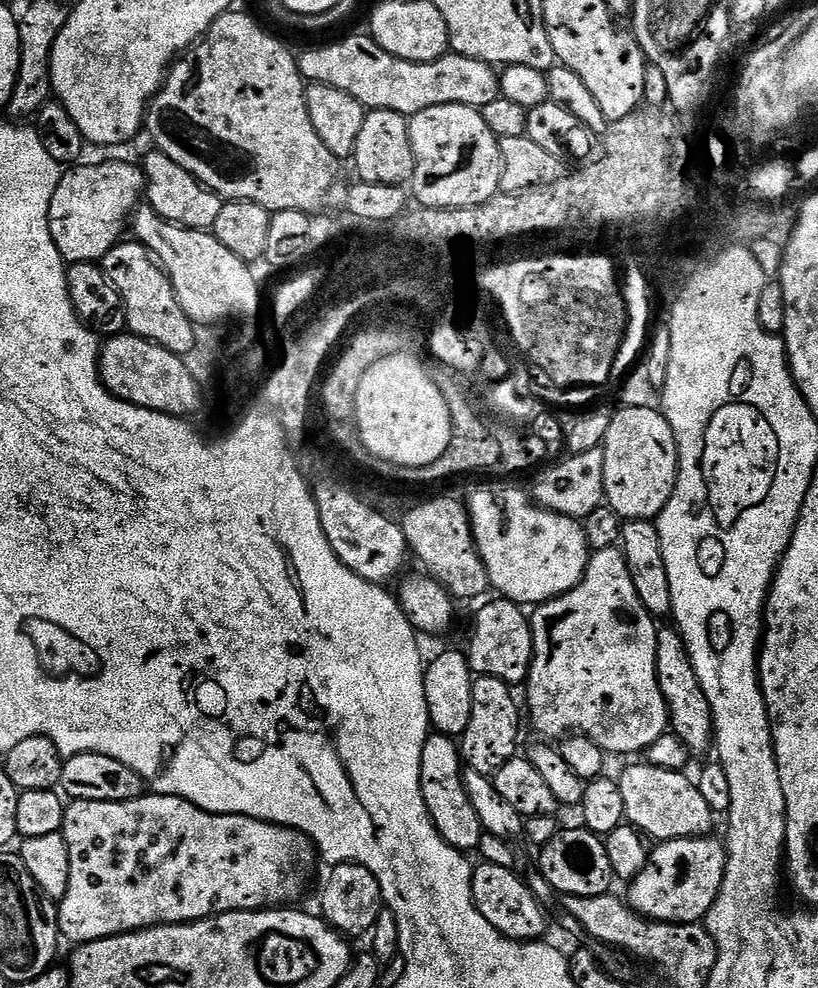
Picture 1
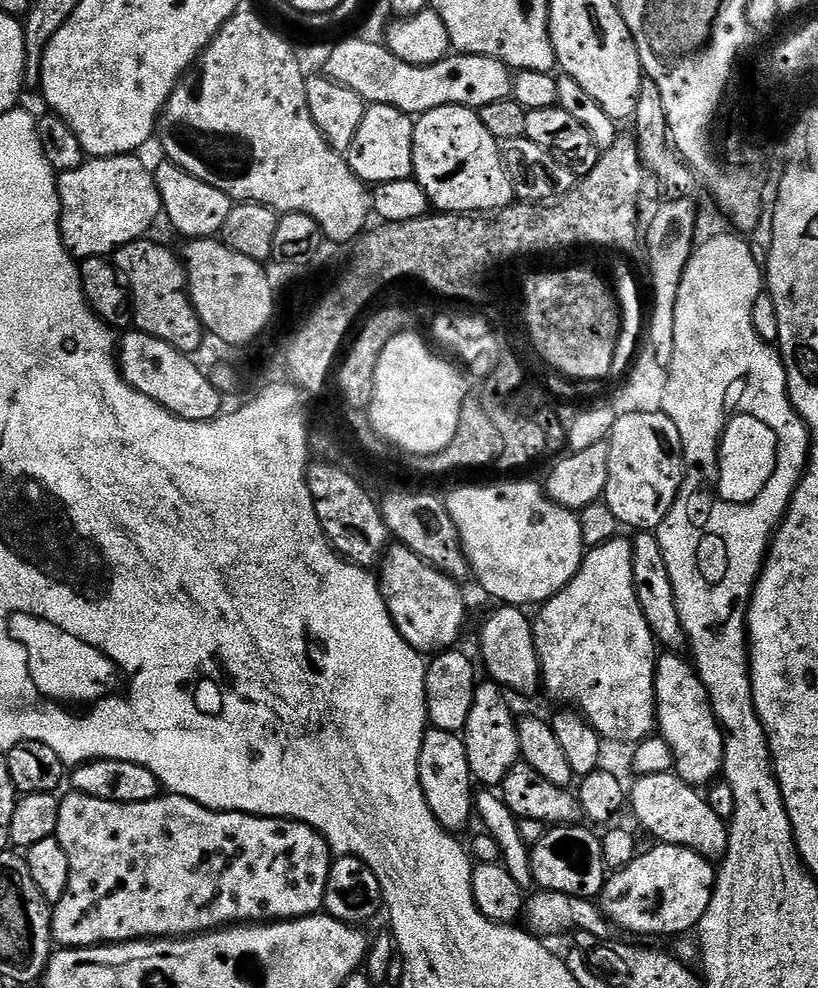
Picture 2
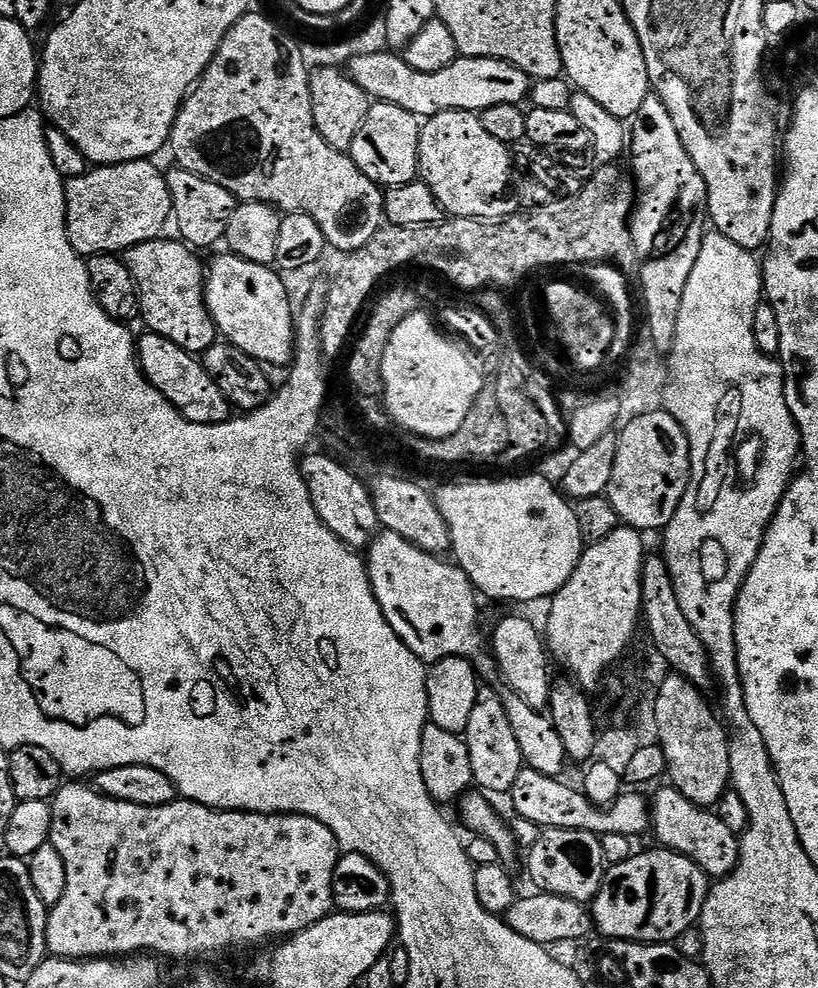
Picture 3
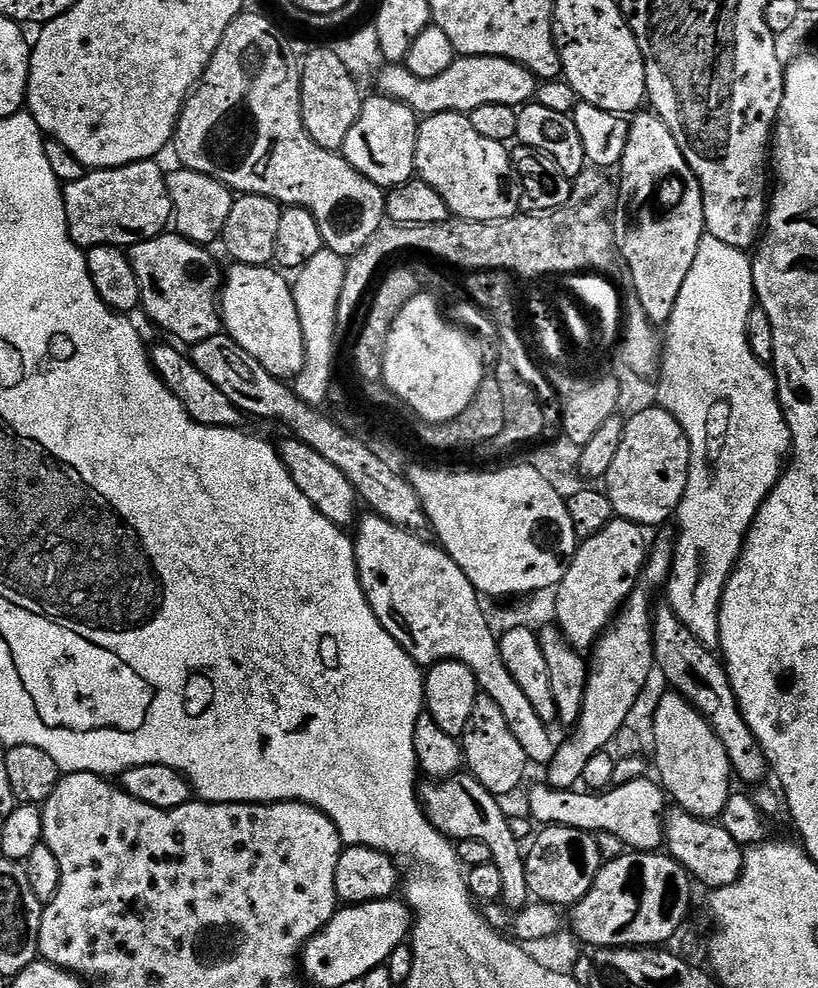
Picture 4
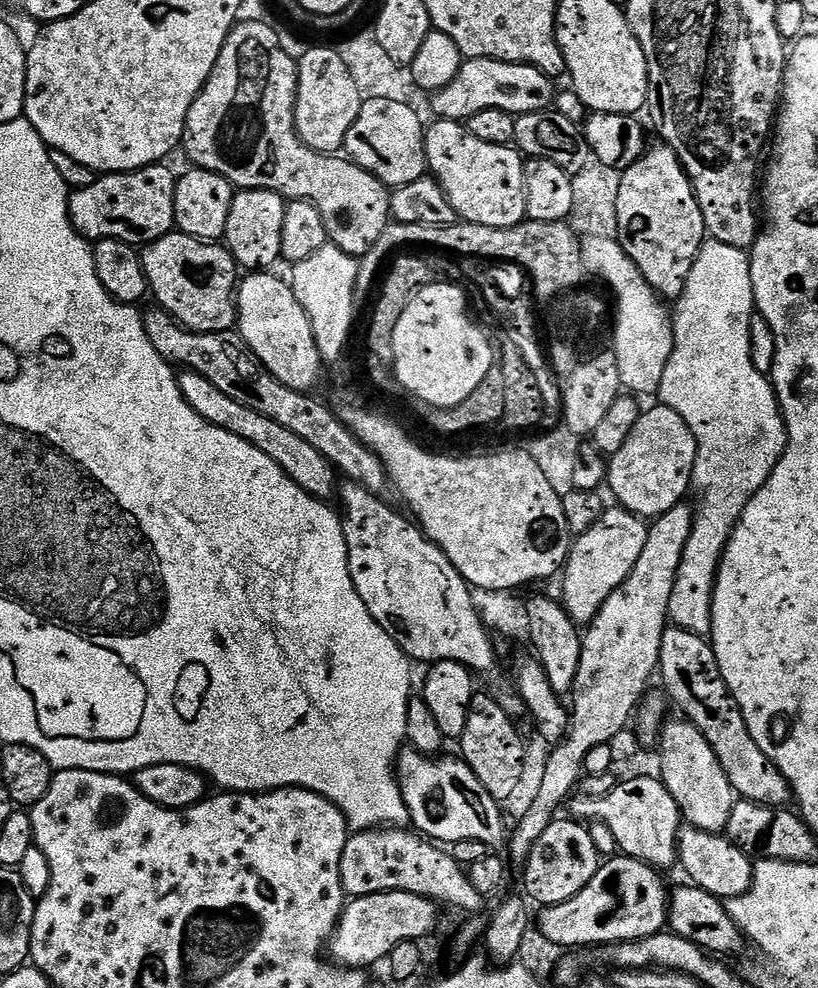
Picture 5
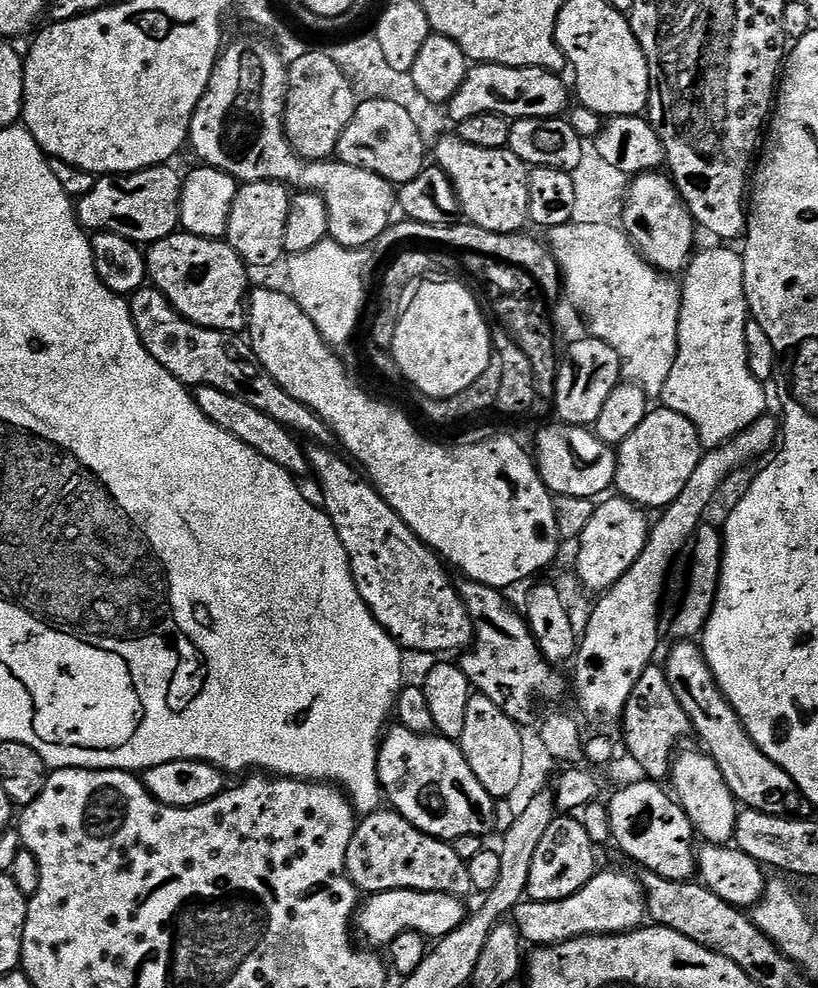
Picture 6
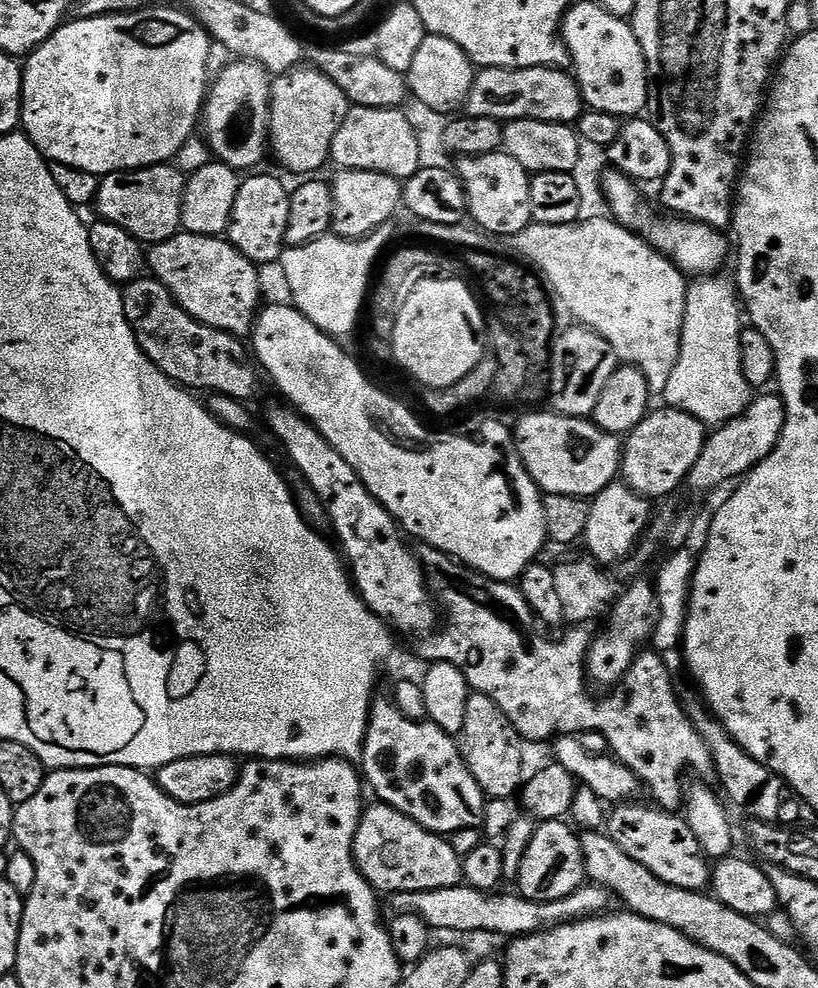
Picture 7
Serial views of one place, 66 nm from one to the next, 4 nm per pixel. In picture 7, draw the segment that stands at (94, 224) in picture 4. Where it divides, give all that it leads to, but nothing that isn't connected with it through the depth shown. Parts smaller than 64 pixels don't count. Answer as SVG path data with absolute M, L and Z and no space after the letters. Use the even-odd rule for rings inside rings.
M171 163L153 164L151 168L133 168L130 172L112 172L100 181L94 201L99 219L122 226L145 246L161 244L181 231L180 215L184 197L185 173Z

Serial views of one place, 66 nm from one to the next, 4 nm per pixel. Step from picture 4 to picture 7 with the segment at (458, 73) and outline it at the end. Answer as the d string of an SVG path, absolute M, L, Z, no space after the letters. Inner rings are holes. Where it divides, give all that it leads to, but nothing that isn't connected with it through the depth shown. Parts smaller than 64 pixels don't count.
M485 68L477 71L466 101L467 115L501 122L537 120L575 125L585 110L575 75L562 68Z

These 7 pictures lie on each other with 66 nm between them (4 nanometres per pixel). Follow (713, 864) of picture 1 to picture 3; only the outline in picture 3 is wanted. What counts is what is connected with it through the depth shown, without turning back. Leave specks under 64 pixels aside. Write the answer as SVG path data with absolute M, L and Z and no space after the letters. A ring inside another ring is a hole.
M655 846L649 852L640 852L637 851L632 855L629 860L626 862L618 862L617 864L611 865L605 871L602 882L600 883L600 893L592 899L590 905L590 911L592 914L592 922L595 928L595 931L603 937L605 940L629 940L635 944L667 944L669 942L679 941L679 936L687 930L688 927L695 925L699 921L700 915L702 914L702 906L706 902L708 897L708 890L710 887L710 877L708 877L704 871L698 867L690 858L686 858L681 852L674 852L670 848L663 846Z

